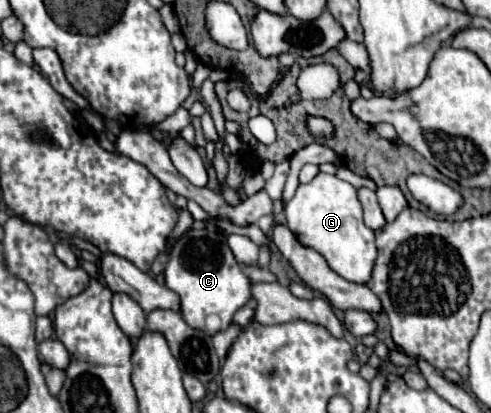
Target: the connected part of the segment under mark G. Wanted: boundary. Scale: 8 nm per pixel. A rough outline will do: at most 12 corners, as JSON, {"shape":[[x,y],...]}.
{"shape":[[318,173],[284,203],[288,229],[334,273],[368,281],[374,231],[358,191]]}

